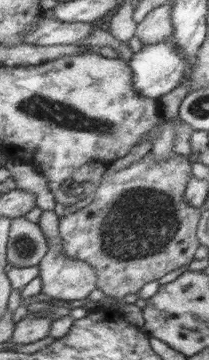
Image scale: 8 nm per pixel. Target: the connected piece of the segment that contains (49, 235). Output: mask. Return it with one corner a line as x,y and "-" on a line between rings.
42,210
37,222
38,228
47,243
47,250
37,264
41,278
41,291
45,296
60,301
85,299
96,288
96,273
88,262
66,257
61,250
61,239
58,235
58,217
54,210

